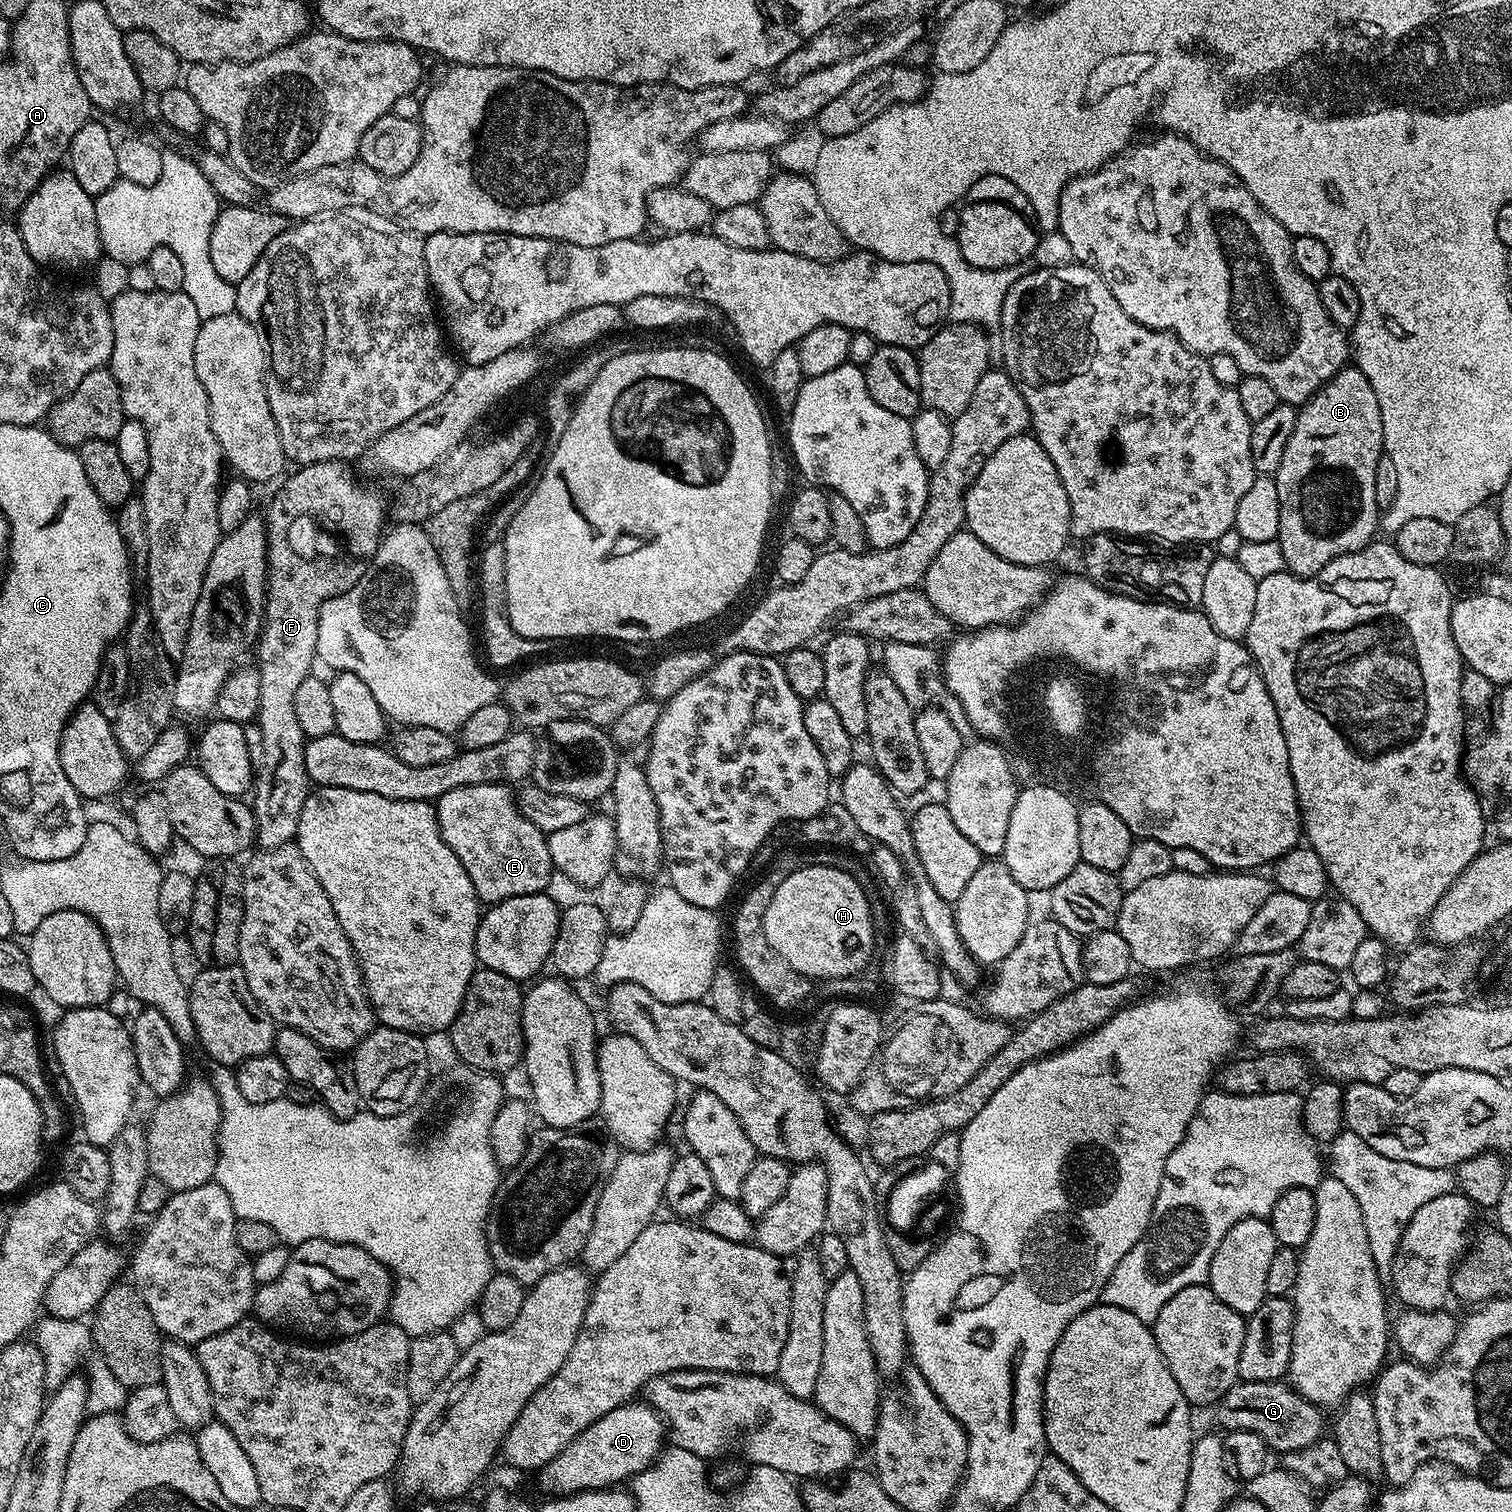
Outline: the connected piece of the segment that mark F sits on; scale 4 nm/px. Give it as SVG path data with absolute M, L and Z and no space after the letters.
M327 460L317 464L305 464L295 469L296 473L283 477L280 489L272 496L272 501L268 504L268 512L263 513L264 526L268 529L268 592L264 596L264 627L260 629L258 637L258 647L255 649L254 656L257 656L258 667L260 669L260 681L262 686L258 693L258 714L255 723L262 730L263 739L263 761L254 776L254 793L256 797L250 800L251 810L255 816L255 843L261 849L277 848L283 844L291 844L296 839L298 830L298 818L302 814L302 806L306 806L306 798L310 791L310 781L306 774L306 762L304 761L304 746L306 737L302 730L302 725L298 723L298 718L294 715L294 693L298 691L298 686L308 676L313 675L314 668L312 663L317 663L316 647L318 646L318 618L325 602L350 590L356 585L356 576L348 576L348 552L352 556L364 556L370 558L375 555L376 547L379 544L384 528L384 516L386 520L386 500L384 496L372 484L363 484L354 473L351 472L349 465L343 460Z

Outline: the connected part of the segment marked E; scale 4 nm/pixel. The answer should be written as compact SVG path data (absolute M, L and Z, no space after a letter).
M507 783L458 786L434 804L446 846L458 854L458 862L470 874L476 897L488 906L506 898L544 892L554 877L547 835L523 815L517 797L508 788Z

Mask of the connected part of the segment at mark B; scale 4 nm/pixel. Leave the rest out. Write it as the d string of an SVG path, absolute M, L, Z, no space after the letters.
M1355 366L1341 368L1334 378L1330 378L1318 391L1302 405L1299 405L1296 421L1294 422L1294 434L1290 434L1290 442L1286 442L1286 454L1282 454L1282 462L1274 473L1274 479L1278 486L1278 503L1282 506L1282 522L1278 522L1277 542L1280 543L1280 553L1284 559L1284 566L1293 576L1313 576L1318 574L1334 558L1344 556L1347 552L1357 552L1365 548L1367 544L1373 543L1372 536L1382 524L1382 510L1374 498L1374 470L1378 470L1378 462L1381 456L1385 455L1384 435L1382 434L1382 414L1378 410L1378 398L1374 398L1374 386L1362 374L1362 370Z

